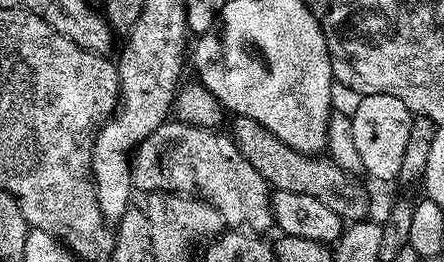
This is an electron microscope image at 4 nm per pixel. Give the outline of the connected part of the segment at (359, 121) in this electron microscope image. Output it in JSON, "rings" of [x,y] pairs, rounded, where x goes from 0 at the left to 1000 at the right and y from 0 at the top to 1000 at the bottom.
{"rings":[[[820,359],[804,427],[791,450],[795,473],[795,550],[813,595],[813,626],[824,660],[836,660],[854,695],[892,691],[905,641],[912,557],[930,454],[928,427],[883,359]]]}

